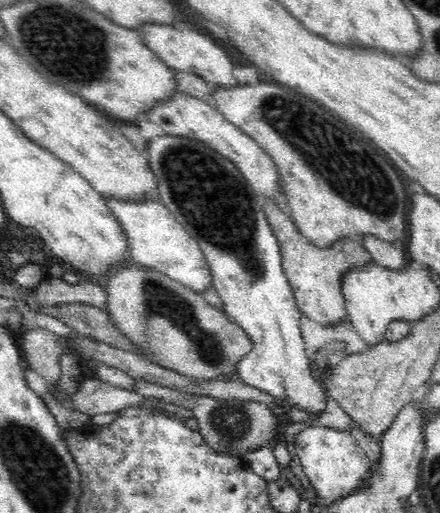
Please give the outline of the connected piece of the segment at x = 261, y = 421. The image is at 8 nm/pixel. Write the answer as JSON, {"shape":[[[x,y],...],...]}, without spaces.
{"shape":[[[136,380],[134,391],[145,397],[155,397],[163,404],[177,410],[190,413],[197,420],[199,431],[205,442],[219,454],[229,454],[231,457],[244,457],[245,454],[259,449],[263,444],[273,443],[277,435],[277,427],[282,423],[273,410],[264,403],[256,401],[219,400],[214,397],[201,397],[186,394],[153,382]]]}

